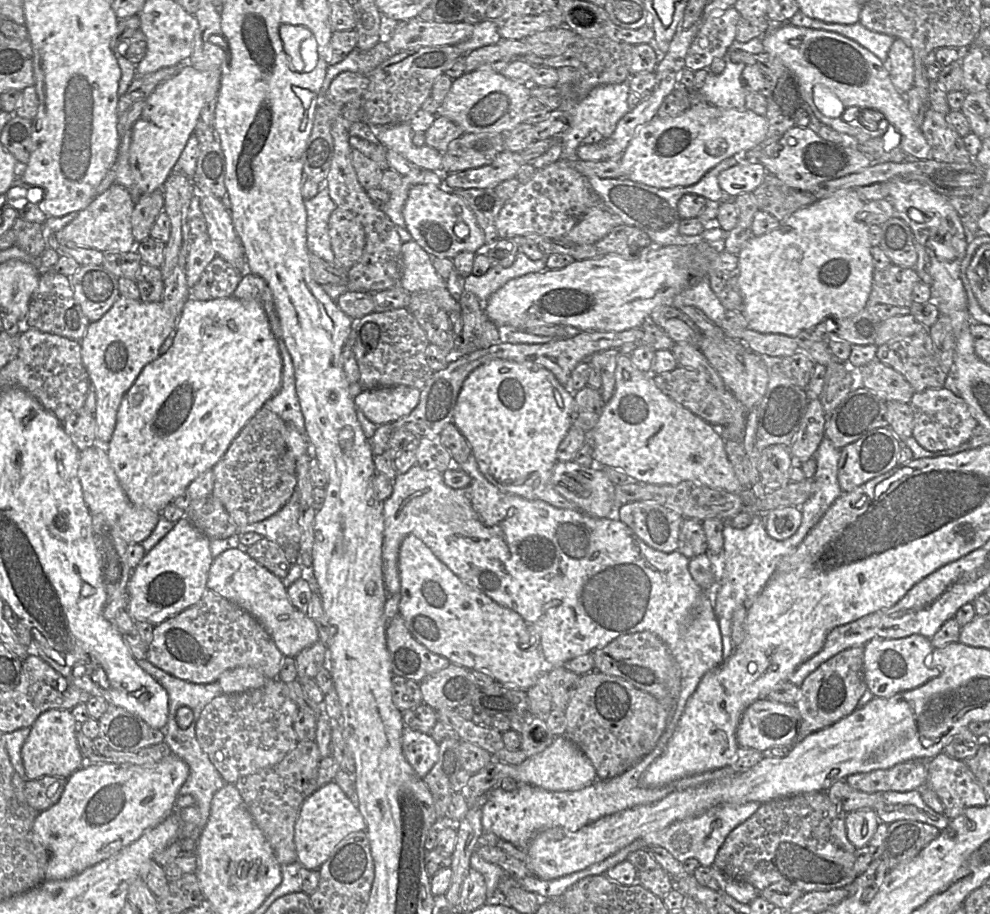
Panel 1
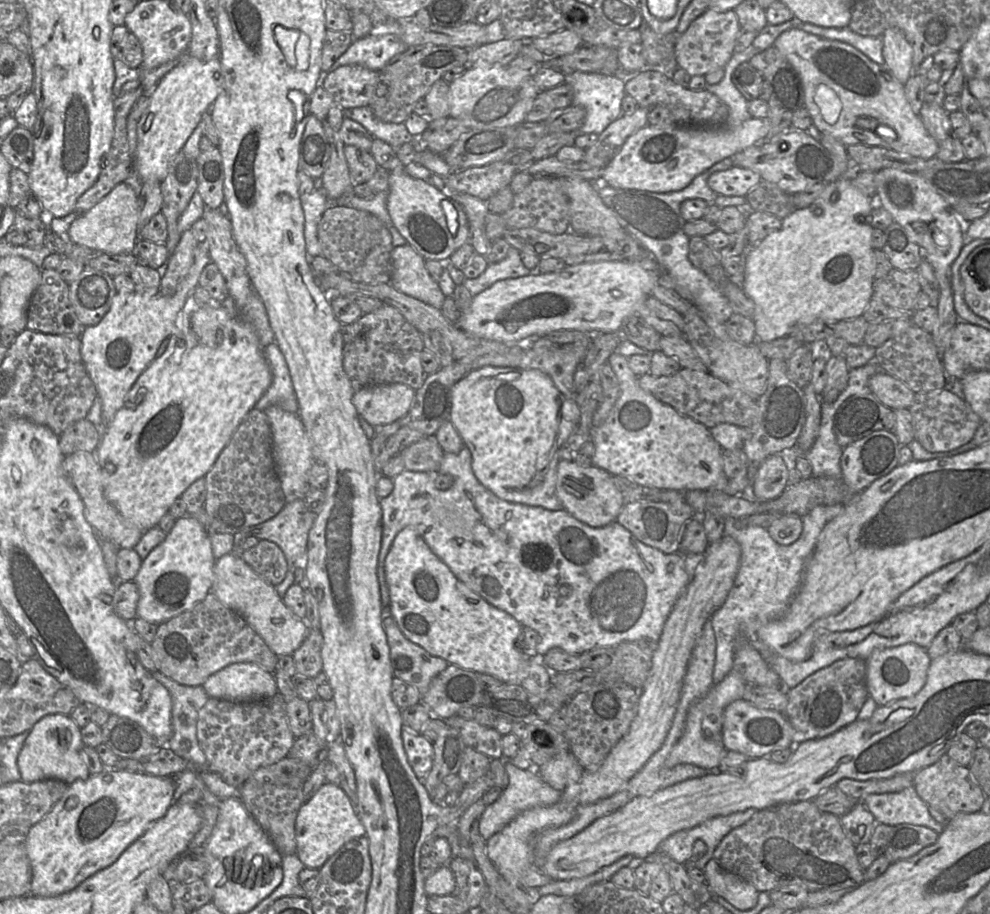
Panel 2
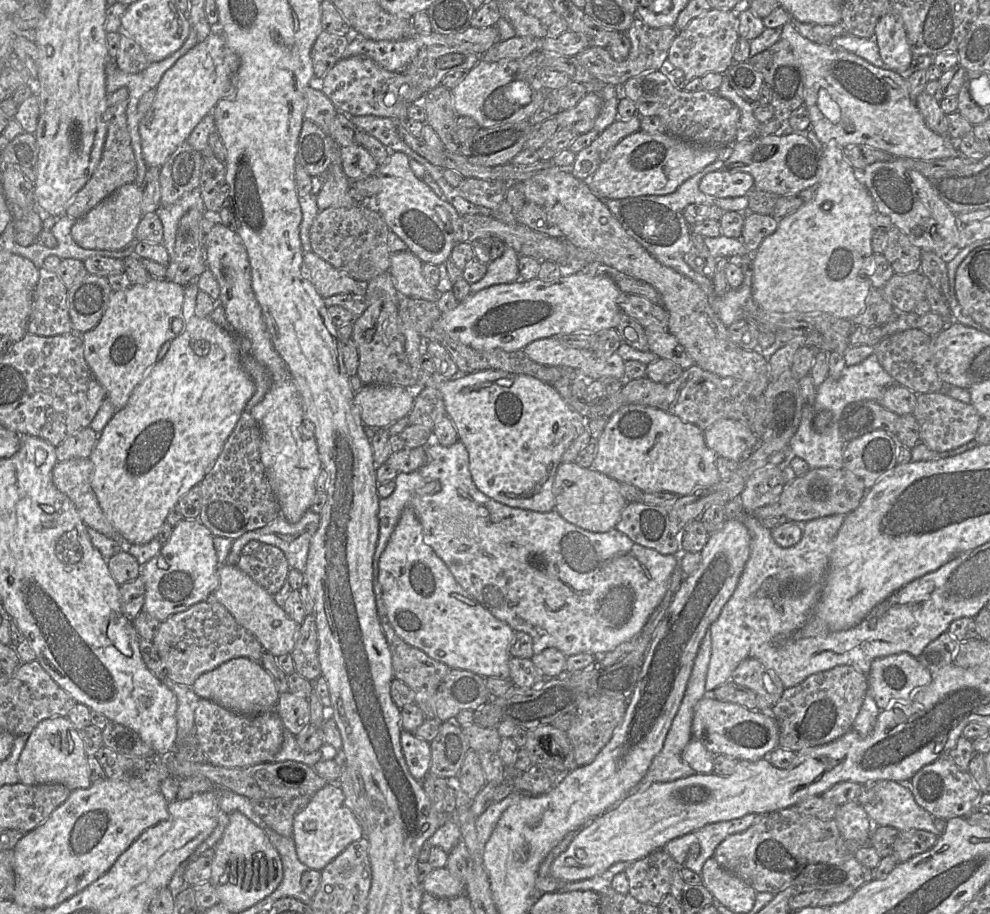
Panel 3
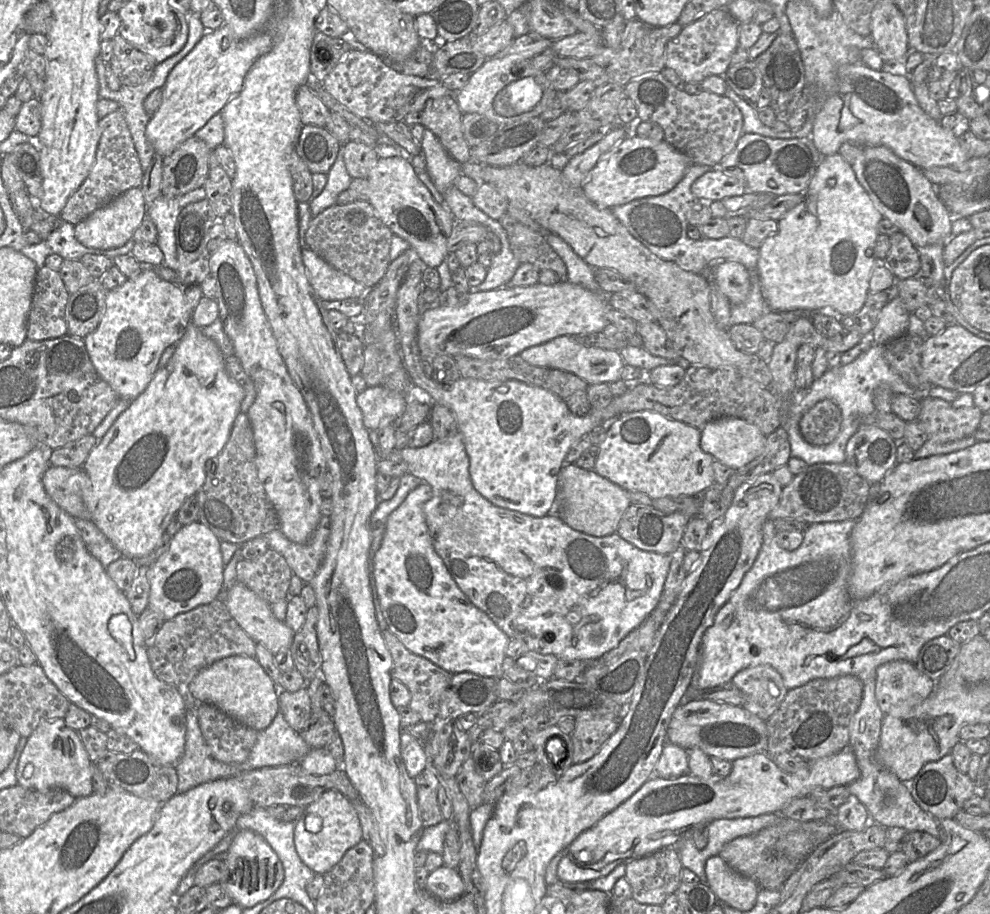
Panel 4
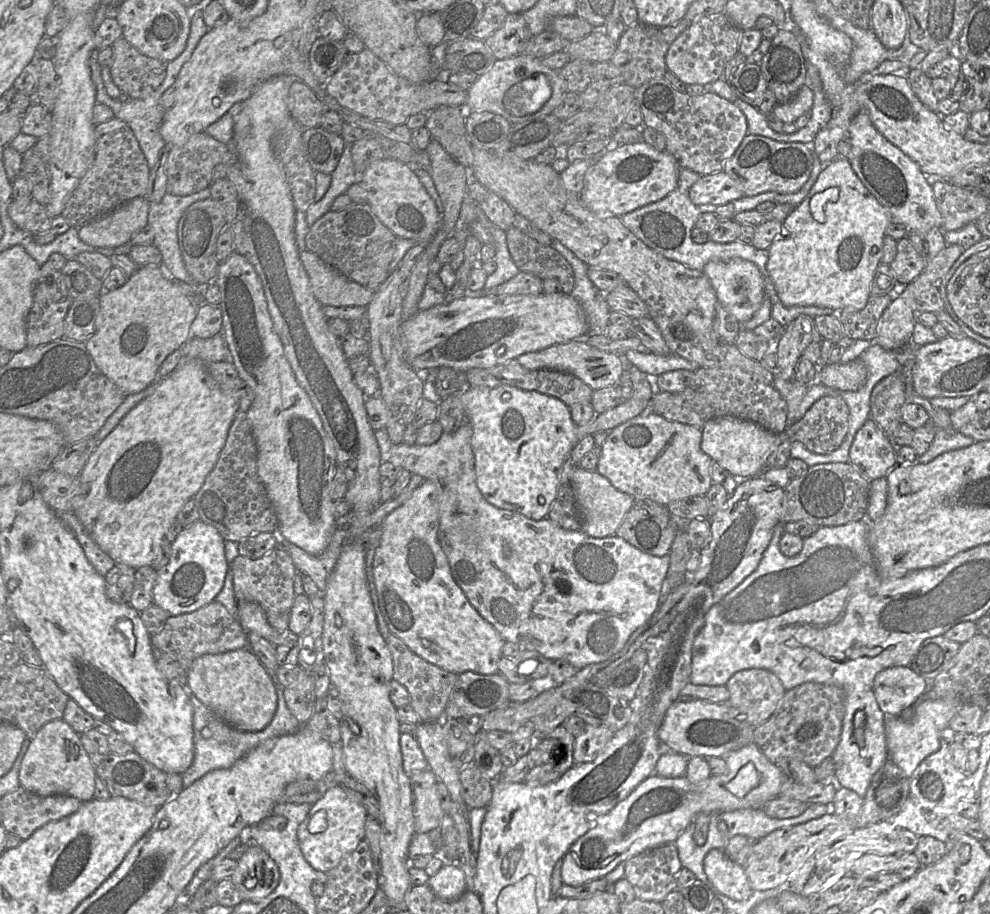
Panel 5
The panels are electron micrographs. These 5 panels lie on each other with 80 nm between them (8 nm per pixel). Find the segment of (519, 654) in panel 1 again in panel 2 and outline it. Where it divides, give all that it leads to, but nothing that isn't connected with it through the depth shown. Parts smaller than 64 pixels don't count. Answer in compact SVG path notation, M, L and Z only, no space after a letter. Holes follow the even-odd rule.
M405 527L396 535L385 559L385 578L389 588L391 616L407 639L449 664L478 674L489 674L506 685L521 685L528 673L529 660L534 658L522 654L515 647L522 625L510 614L493 607L469 590L431 551L413 527Z

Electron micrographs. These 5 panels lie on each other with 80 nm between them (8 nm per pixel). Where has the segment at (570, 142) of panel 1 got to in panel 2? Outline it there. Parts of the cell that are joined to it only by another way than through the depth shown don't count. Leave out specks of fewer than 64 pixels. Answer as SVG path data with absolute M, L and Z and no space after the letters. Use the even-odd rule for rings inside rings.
M574 71L565 75L565 83L570 85L573 90L571 106L582 107L586 112L583 125L578 130L575 130L576 136L590 133L599 135L622 115L622 100L626 95L626 81L623 77Z

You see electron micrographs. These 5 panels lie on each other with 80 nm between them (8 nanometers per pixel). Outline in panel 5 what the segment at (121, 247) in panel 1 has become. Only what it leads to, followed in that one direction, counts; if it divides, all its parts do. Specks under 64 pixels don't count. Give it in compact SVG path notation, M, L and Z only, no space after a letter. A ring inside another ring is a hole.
M136 197L124 203L111 213L92 220L77 228L78 237L93 247L117 247L128 243L131 237L147 225L150 202L145 197Z

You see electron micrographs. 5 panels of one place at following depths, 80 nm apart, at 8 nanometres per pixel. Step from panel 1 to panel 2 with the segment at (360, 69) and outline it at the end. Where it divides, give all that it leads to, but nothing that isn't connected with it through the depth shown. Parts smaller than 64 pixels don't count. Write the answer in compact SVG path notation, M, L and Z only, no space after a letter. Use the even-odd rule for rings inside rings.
M396 34L385 35L368 35L360 39L354 39L347 51L332 65L332 67L324 72L321 71L323 83L328 73L334 71L343 65L361 65L374 71L380 71L386 64L396 55L405 52L409 46Z

